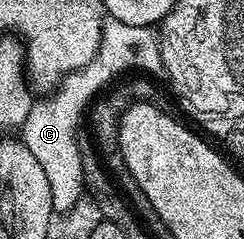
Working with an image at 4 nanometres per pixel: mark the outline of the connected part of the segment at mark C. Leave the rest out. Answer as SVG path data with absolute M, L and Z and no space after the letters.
M108 17L104 20L102 41L95 57L82 69L65 75L47 98L40 97L33 102L30 117L26 117L22 128L22 142L26 145L26 149L30 149L30 153L34 153L35 159L42 164L42 170L46 172L46 181L50 184L53 212L65 213L74 209L76 203L85 194L82 157L80 143L78 138L76 139L76 126L79 125L83 115L85 118L93 100L109 84L119 80L121 78L119 75L123 71L136 71L132 73L149 71L152 75L161 74L164 71L164 62L160 52L160 40L152 27L126 25L126 21Z

